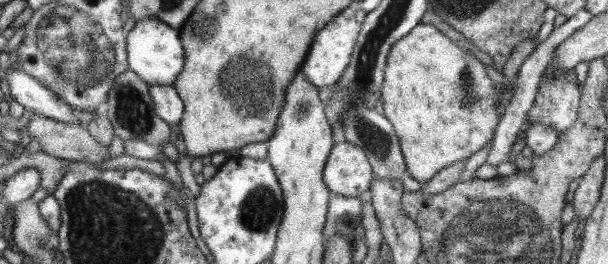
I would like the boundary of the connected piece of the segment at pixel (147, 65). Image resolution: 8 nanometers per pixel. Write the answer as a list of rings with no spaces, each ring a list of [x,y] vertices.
[[[157,18],[136,22],[128,36],[129,66],[148,86],[173,86],[184,68],[184,45],[180,31]]]

